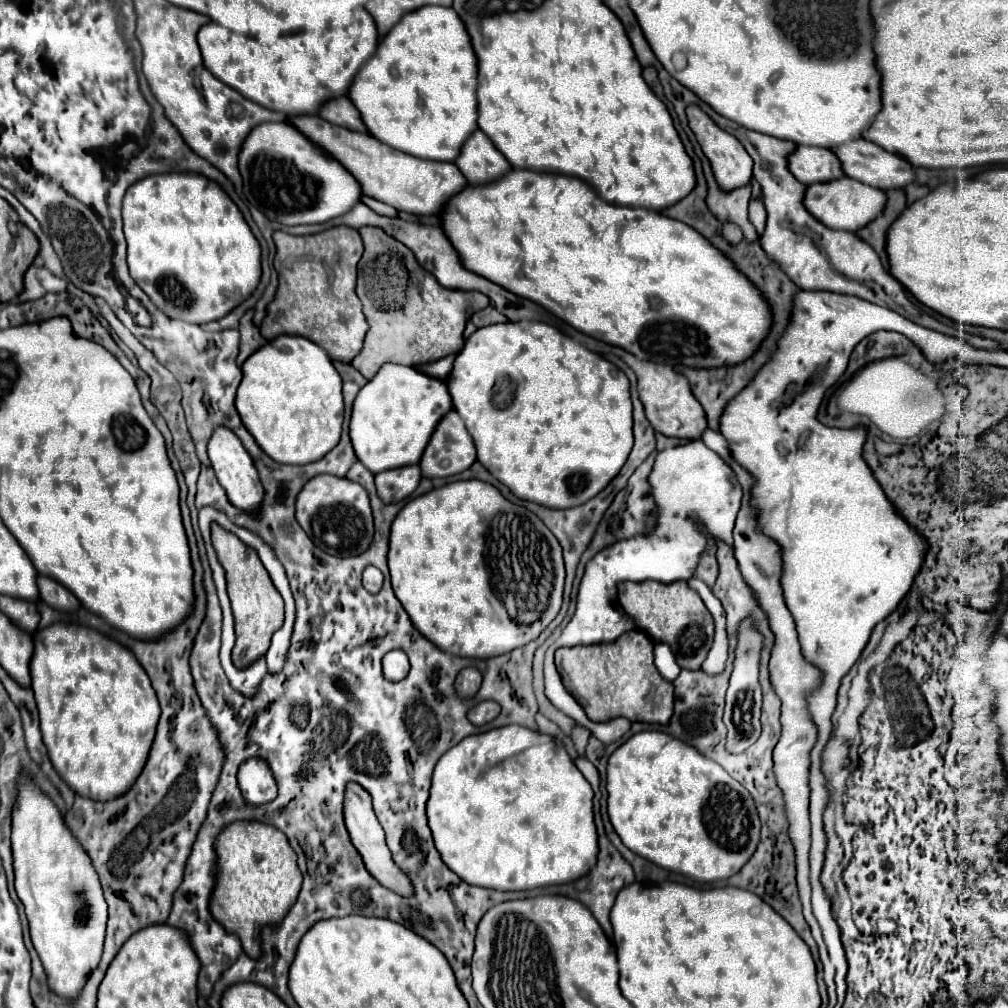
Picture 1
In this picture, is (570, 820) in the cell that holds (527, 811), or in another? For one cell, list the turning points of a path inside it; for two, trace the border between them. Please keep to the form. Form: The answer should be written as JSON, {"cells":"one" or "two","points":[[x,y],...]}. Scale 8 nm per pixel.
{"cells":"one","points":[[549,813]]}

